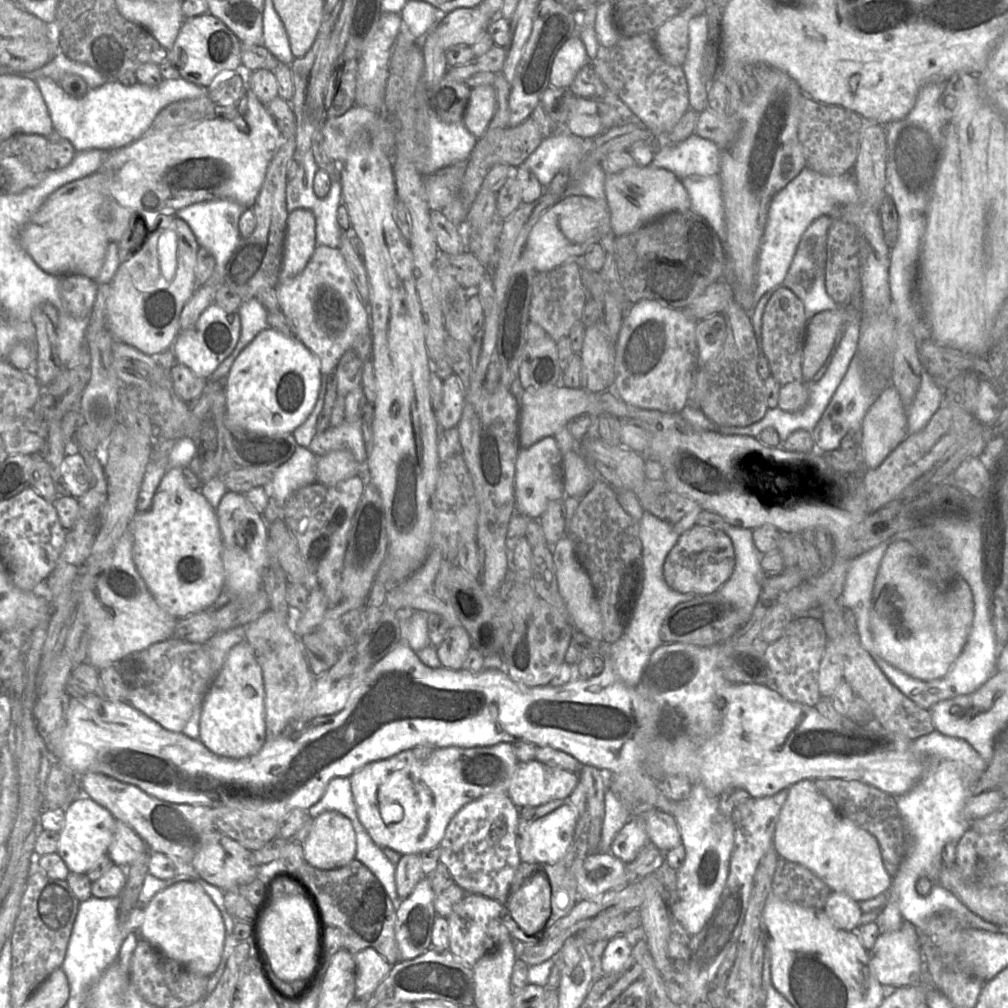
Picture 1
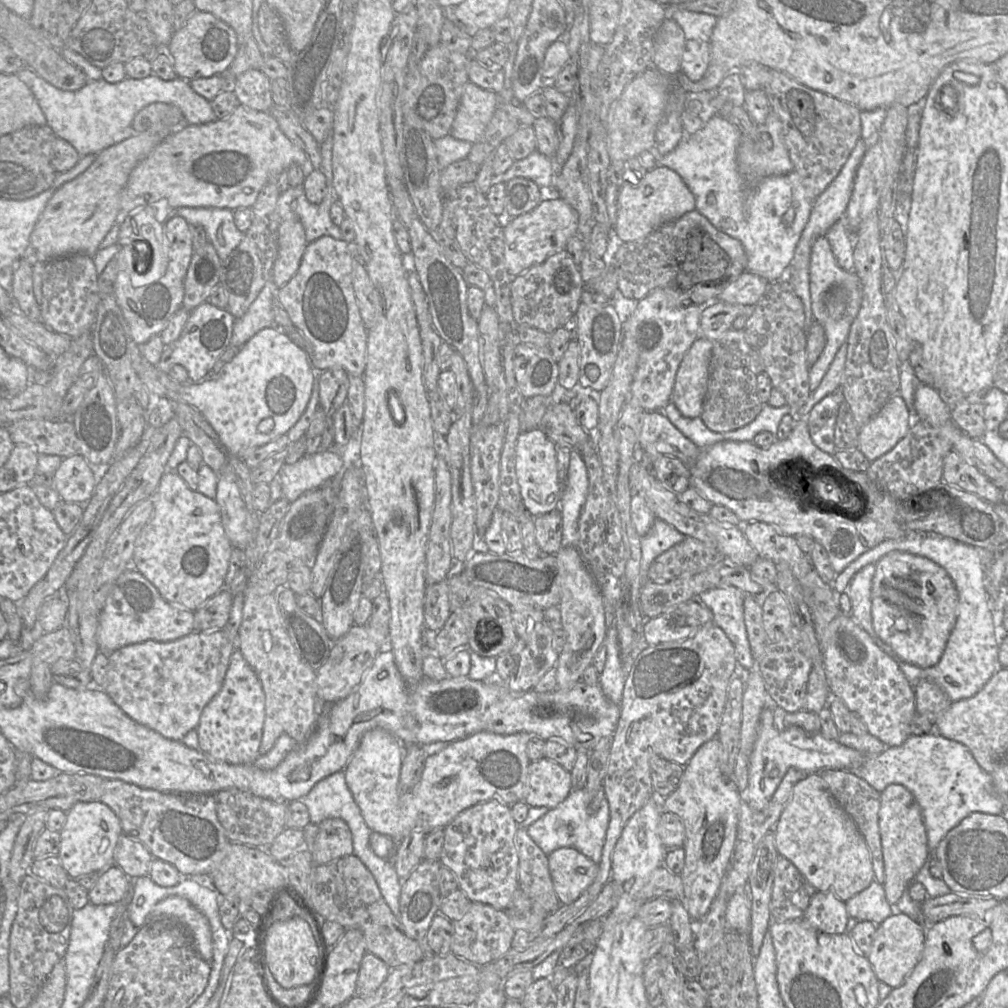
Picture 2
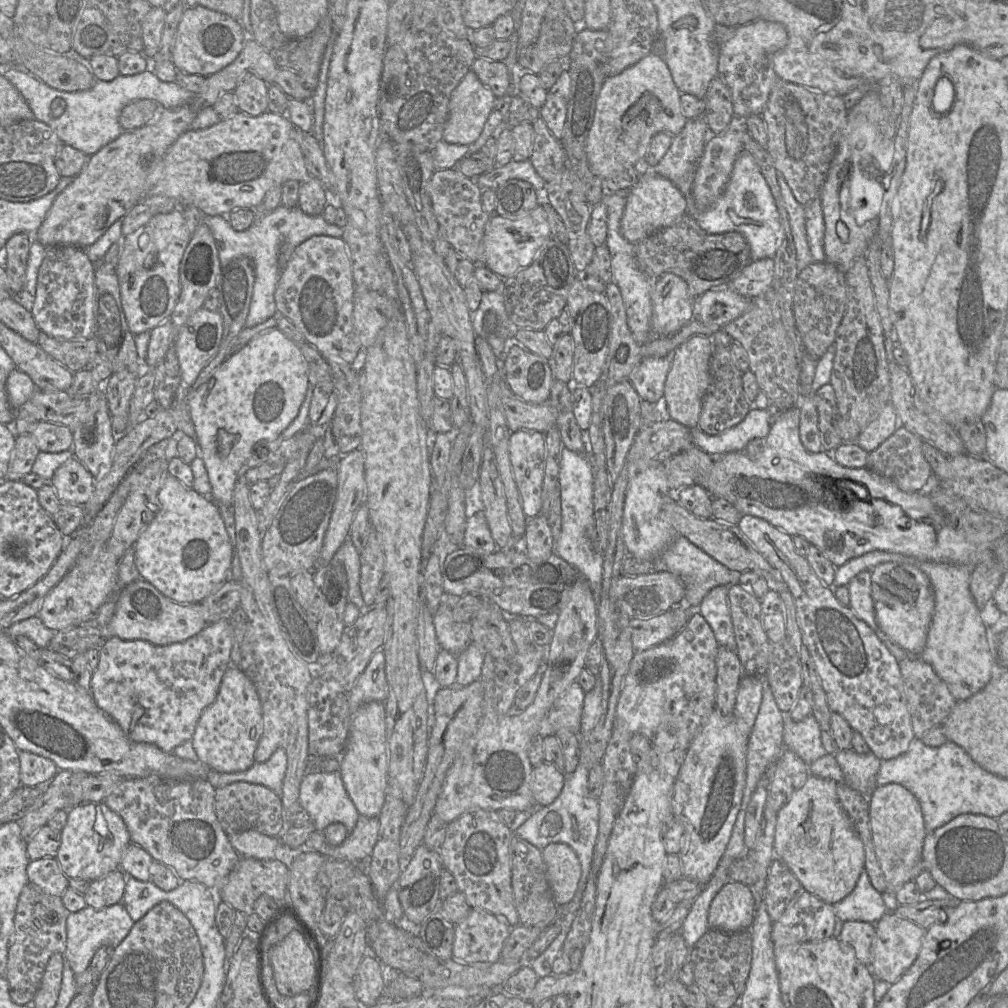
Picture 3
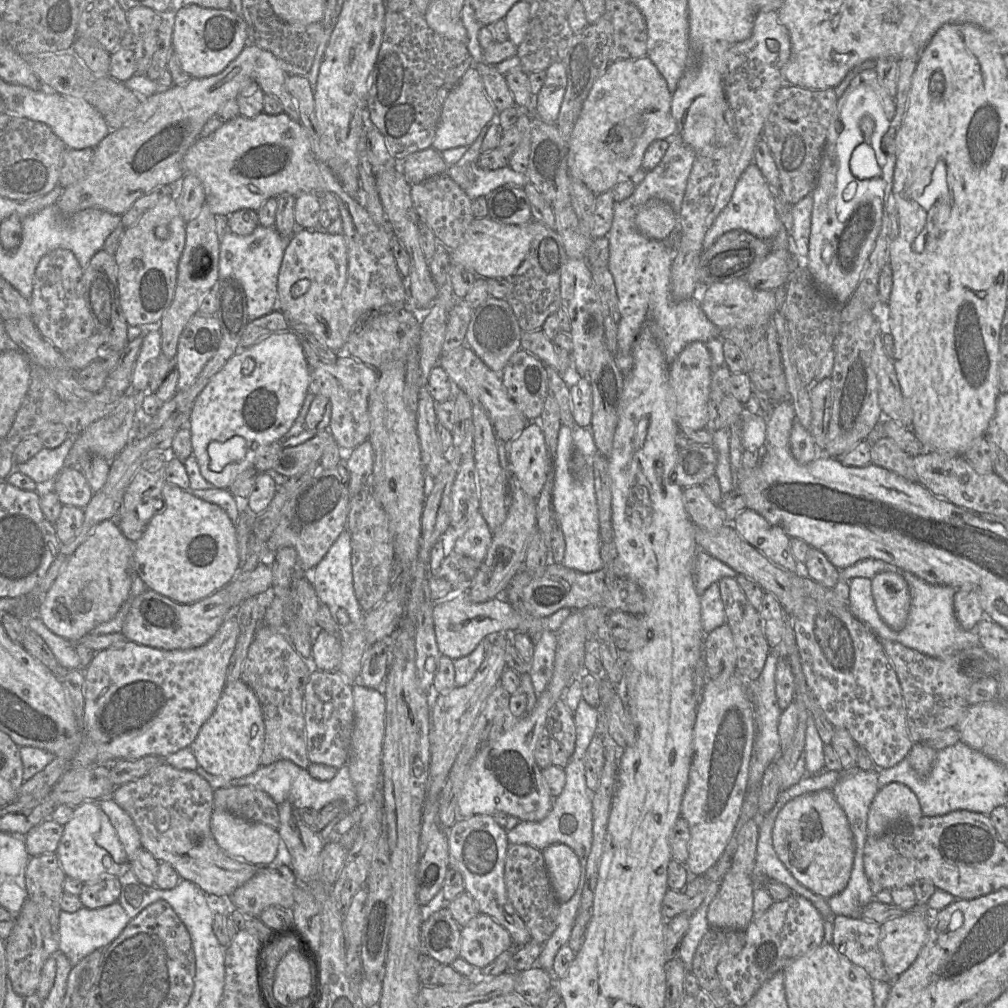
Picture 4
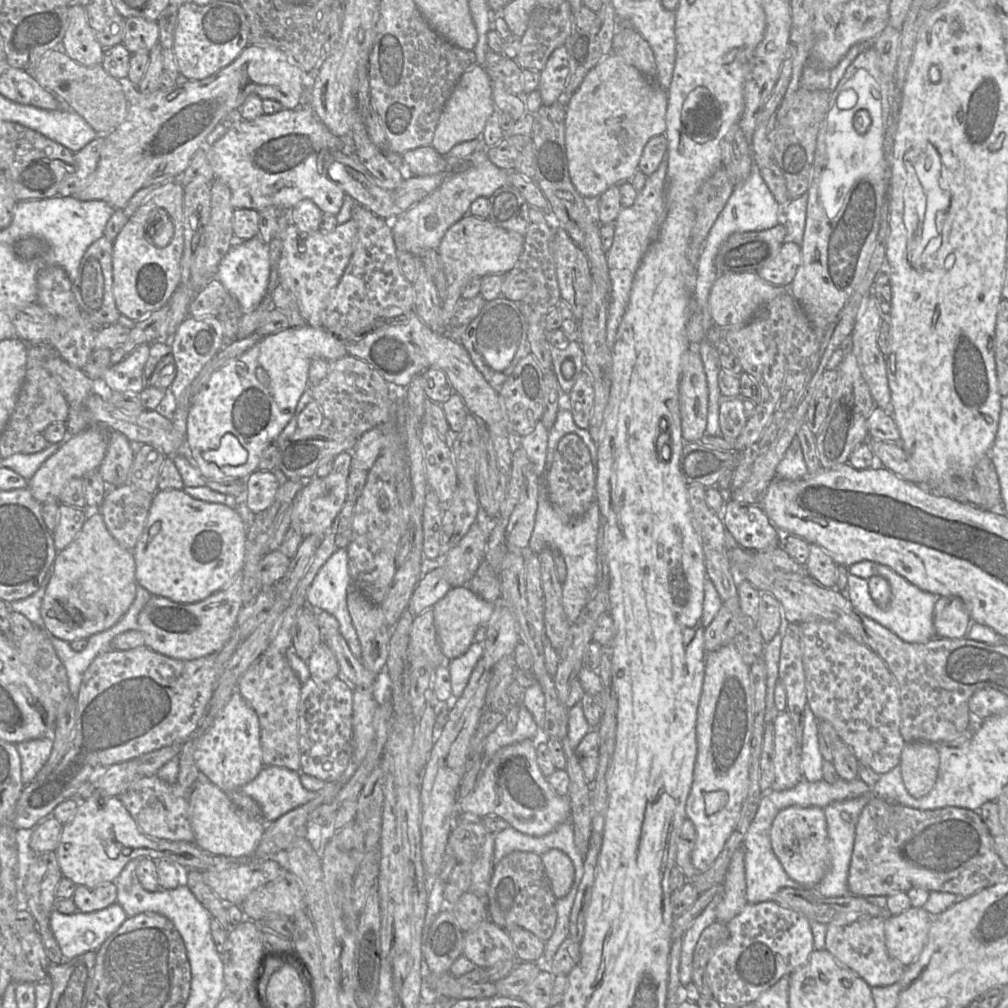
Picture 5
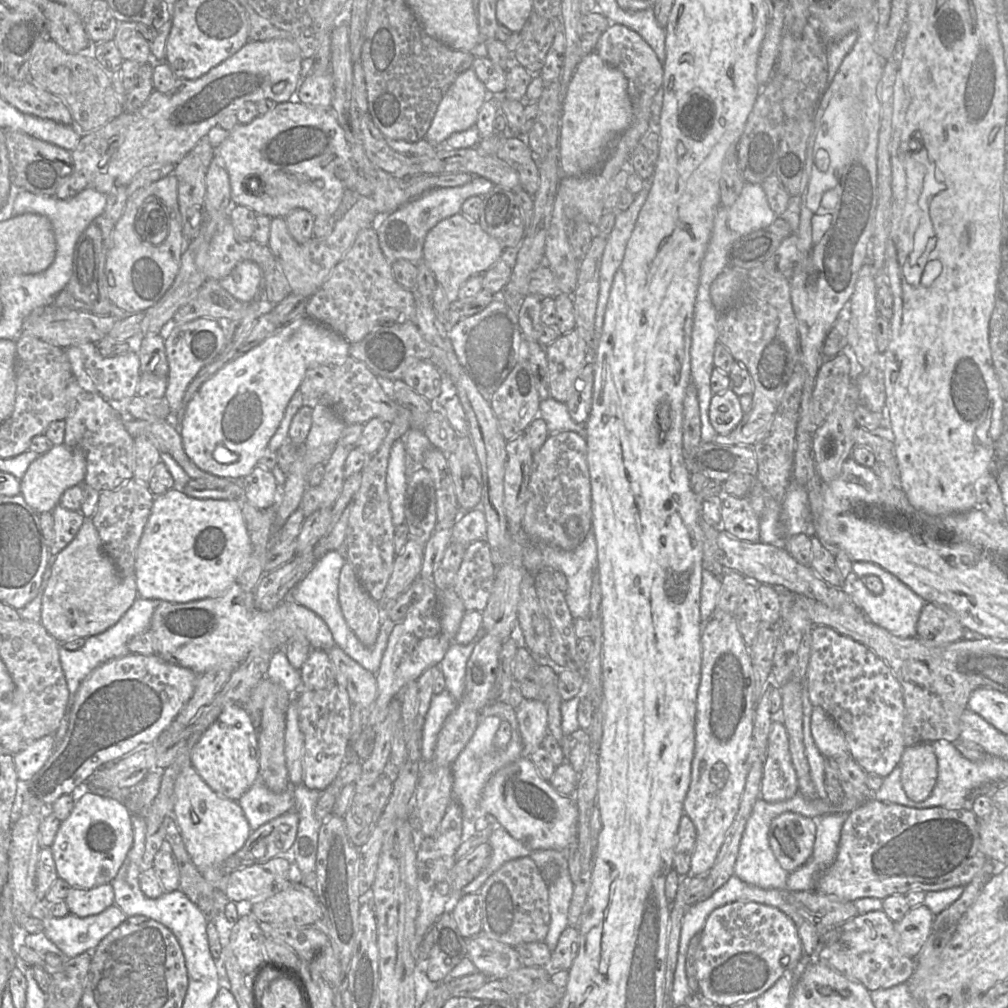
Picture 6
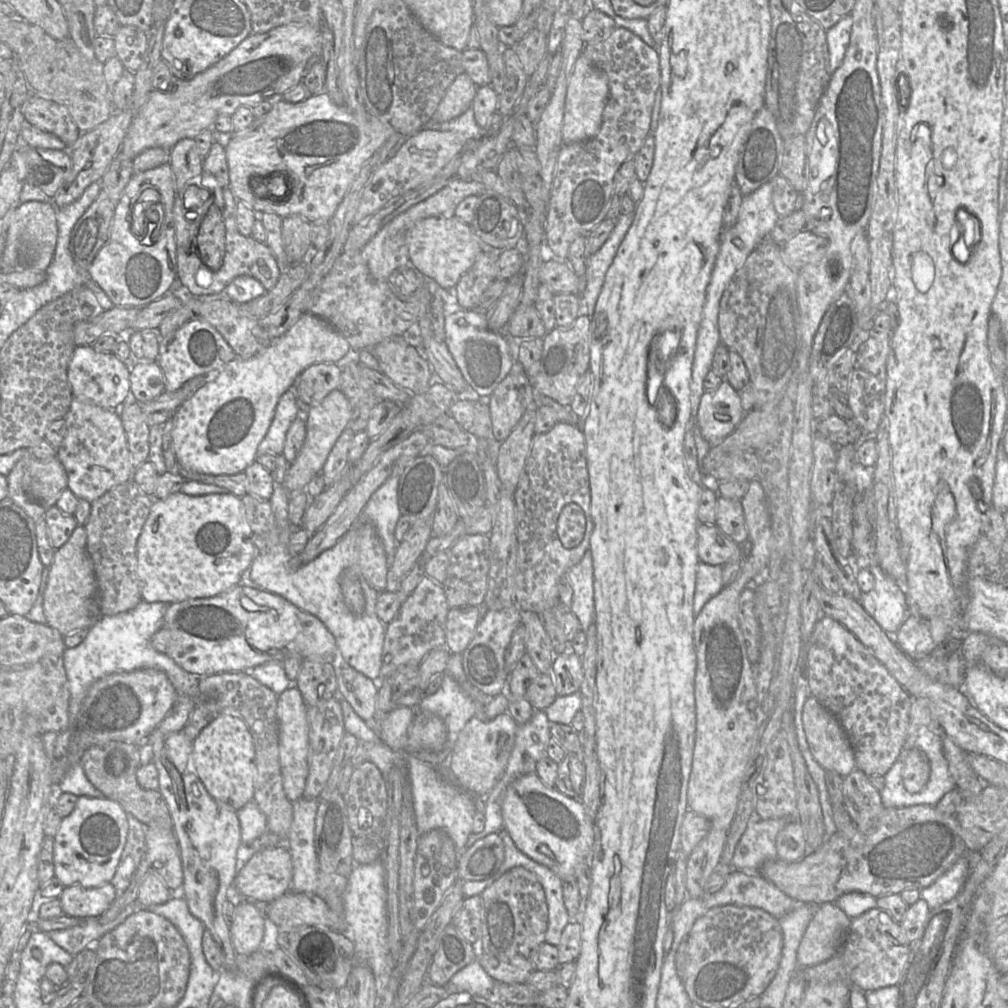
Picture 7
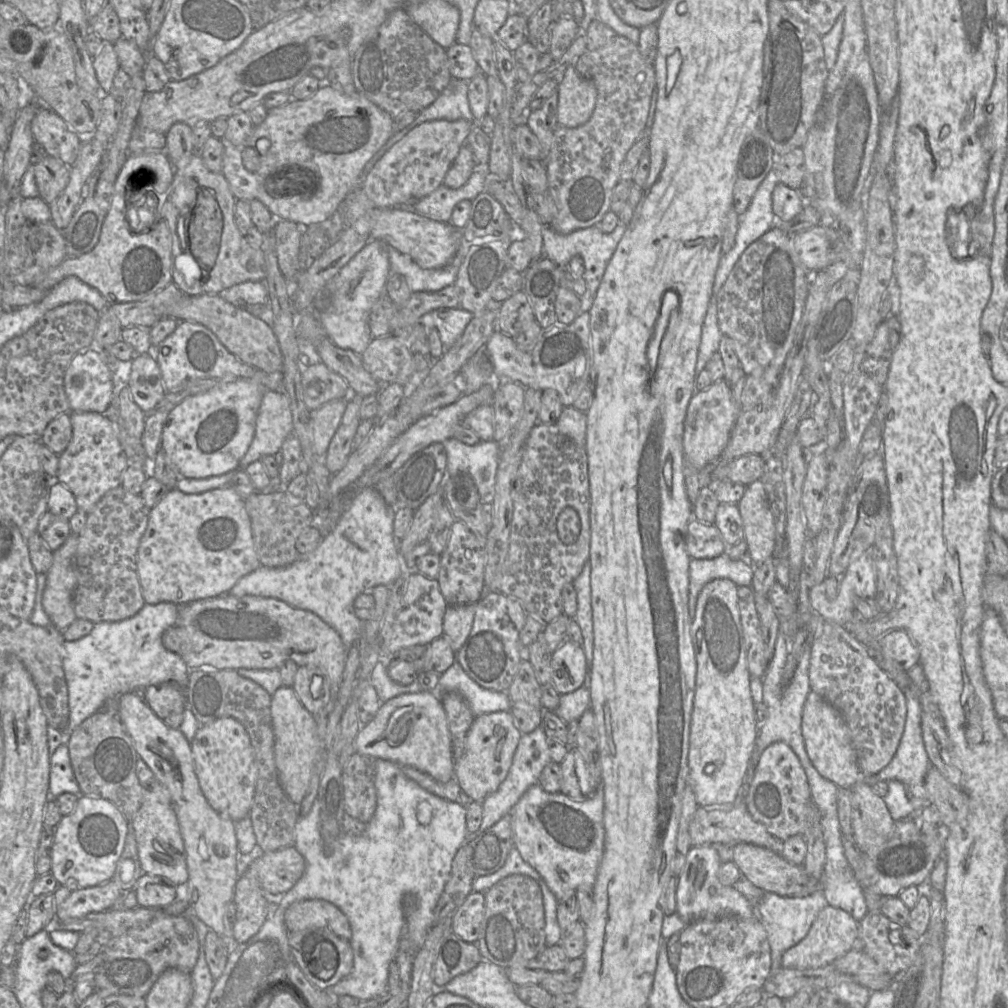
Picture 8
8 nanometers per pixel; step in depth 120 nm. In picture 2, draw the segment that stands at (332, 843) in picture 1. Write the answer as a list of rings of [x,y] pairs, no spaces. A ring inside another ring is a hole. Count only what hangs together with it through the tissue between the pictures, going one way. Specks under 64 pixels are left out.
[[[328,818],[319,824],[318,834],[311,848],[315,864],[327,864],[353,854],[352,833],[340,818]]]

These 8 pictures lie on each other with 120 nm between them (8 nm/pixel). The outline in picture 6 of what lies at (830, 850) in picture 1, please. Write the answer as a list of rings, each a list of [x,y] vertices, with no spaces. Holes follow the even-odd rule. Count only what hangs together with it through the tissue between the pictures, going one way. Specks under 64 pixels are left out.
[[[795,812],[777,816],[769,829],[769,844],[787,872],[807,862],[813,852],[817,833],[817,820]]]

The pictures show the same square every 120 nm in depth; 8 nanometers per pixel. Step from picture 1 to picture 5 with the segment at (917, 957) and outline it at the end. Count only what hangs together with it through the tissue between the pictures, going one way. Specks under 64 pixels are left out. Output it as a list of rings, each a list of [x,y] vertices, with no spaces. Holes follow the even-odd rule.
[[[910,907],[898,915],[885,915],[885,945],[891,957],[909,966],[924,948],[932,916],[923,907]]]

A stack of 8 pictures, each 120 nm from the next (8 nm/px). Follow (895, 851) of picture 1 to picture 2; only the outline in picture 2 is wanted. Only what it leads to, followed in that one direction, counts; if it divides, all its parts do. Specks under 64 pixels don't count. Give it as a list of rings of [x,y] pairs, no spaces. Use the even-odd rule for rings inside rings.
[[[823,770],[820,774],[833,798],[857,825],[870,851],[874,879],[884,885],[884,860],[879,829],[881,793],[849,770]]]

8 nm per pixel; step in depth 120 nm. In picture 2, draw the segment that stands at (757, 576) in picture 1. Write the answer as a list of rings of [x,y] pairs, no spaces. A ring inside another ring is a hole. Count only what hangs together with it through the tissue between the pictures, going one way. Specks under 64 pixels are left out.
[[[734,586],[717,587],[698,596],[698,601],[713,614],[712,623],[721,628],[735,648],[738,667],[755,669],[757,662],[752,656],[744,622],[746,593]]]

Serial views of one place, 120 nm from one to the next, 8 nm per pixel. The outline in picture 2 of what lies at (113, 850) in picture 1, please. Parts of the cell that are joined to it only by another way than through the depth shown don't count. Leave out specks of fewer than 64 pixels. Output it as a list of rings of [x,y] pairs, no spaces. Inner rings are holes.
[[[122,833],[114,849],[113,863],[134,880],[149,875],[153,856],[150,851],[137,840]]]

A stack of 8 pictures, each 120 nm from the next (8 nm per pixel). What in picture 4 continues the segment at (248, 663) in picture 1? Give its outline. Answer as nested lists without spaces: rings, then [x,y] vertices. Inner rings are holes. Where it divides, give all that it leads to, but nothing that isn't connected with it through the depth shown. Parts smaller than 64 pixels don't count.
[[[241,679],[226,683],[217,706],[201,727],[191,750],[206,772],[225,779],[238,779],[255,772],[264,744],[264,720],[254,691]]]

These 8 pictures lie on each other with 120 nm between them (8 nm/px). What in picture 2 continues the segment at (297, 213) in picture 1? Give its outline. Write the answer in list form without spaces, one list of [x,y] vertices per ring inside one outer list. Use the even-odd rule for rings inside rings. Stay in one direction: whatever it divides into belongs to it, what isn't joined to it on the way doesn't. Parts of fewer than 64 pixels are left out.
[[[298,218],[281,222],[278,255],[272,271],[272,280],[278,288],[285,286],[296,274],[307,245],[305,229]]]

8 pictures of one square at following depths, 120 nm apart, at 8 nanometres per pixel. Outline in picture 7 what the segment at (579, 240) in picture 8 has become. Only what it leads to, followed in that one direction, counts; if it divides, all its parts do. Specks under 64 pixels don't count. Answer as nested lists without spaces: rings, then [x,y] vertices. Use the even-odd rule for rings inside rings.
[[[635,212],[620,215],[606,242],[596,253],[588,256],[586,259],[586,287],[580,296],[582,296],[582,300],[586,303],[586,316],[589,318],[593,316],[596,302],[604,284],[606,272],[631,227],[634,217]]]

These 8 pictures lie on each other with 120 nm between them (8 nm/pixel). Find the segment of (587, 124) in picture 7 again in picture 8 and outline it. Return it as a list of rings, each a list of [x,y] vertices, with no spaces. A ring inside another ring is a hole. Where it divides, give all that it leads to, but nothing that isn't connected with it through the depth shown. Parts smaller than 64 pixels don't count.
[[[570,66],[565,71],[557,90],[558,124],[568,128],[585,124],[596,105],[597,90],[594,83],[583,78],[574,66]]]

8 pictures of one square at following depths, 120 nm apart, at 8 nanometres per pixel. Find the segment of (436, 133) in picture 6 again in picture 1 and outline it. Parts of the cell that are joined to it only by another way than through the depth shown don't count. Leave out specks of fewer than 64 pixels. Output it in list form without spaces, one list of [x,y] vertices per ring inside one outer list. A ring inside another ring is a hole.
[[[482,85],[471,89],[462,121],[477,139],[486,133],[495,114],[496,103],[496,91],[492,85]]]

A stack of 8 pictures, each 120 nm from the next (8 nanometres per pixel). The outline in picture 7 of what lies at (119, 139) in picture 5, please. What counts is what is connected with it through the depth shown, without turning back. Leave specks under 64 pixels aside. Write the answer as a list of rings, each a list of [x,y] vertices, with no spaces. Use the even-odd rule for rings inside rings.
[[[287,24],[265,33],[251,33],[221,60],[193,78],[189,80],[173,78],[167,90],[152,89],[142,108],[135,114],[115,157],[133,160],[138,154],[152,147],[170,150],[181,139],[195,139],[203,130],[212,128],[219,116],[231,116],[240,106],[252,108],[262,101],[275,104],[282,100],[287,91],[302,81],[308,59],[321,52],[321,32],[308,25]]]

